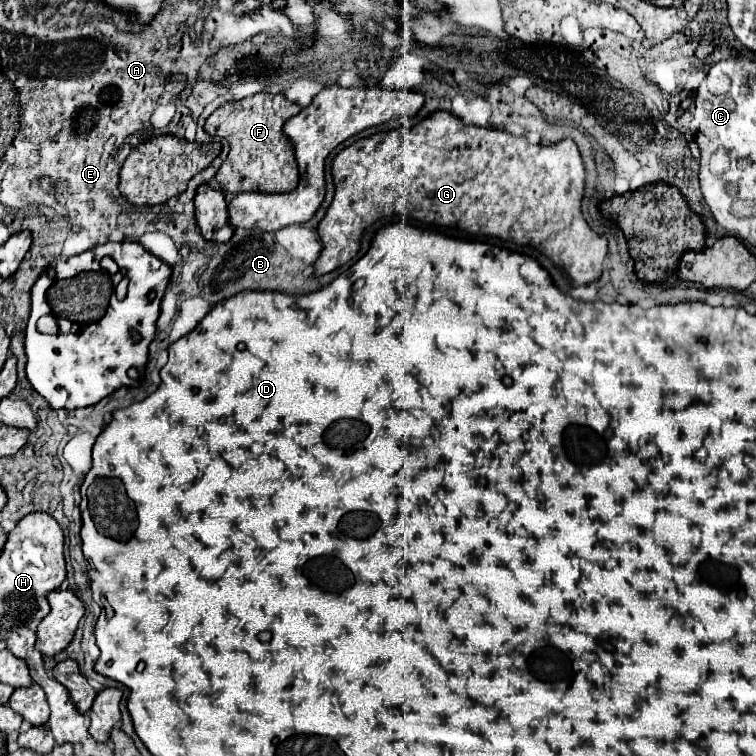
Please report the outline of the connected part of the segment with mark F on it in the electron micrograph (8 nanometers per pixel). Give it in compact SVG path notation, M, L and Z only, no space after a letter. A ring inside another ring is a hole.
M260 92L240 102L228 102L208 116L204 130L226 138L230 144L230 154L216 174L222 192L290 192L298 186L300 172L294 158L294 148L284 136L282 126L300 110L302 108L290 102L284 94Z

